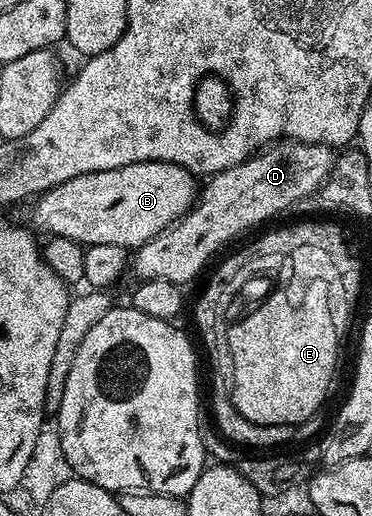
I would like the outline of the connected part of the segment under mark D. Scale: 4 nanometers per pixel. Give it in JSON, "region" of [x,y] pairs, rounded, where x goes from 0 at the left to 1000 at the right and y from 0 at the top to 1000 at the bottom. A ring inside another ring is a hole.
{"region":[[[761,271],[739,275],[704,289],[656,314],[624,322],[613,329],[586,333],[562,343],[554,357],[540,359],[522,397],[473,430],[454,434],[430,453],[398,469],[387,469],[358,490],[355,527],[371,533],[374,545],[441,539],[441,547],[462,547],[481,554],[500,554],[508,543],[522,543],[543,527],[543,517],[605,477],[616,465],[637,461],[648,450],[747,419],[755,411],[785,401],[806,388],[852,374],[887,339],[903,308],[901,289],[884,279],[820,279],[804,271]]]}

